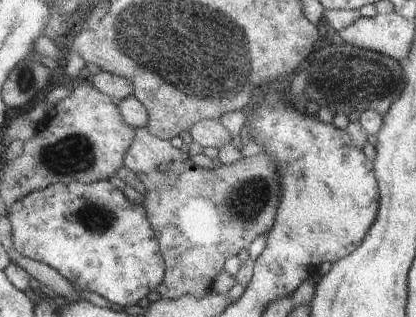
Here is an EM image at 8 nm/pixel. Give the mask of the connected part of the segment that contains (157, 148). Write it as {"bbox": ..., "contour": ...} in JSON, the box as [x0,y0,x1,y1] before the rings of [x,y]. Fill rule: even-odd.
{"bbox":[124,127,283,300],"contour":[[[145,127],[136,128],[136,138],[125,156],[124,165],[142,179],[145,187],[145,195],[140,198],[166,263],[164,282],[156,289],[163,300],[178,300],[186,295],[204,298],[213,291],[216,277],[224,271],[228,259],[239,255],[243,249],[249,251],[257,238],[273,229],[277,219],[283,195],[280,166],[276,158],[267,153],[205,169],[193,163],[187,152],[173,147],[169,140],[153,135]]]}

